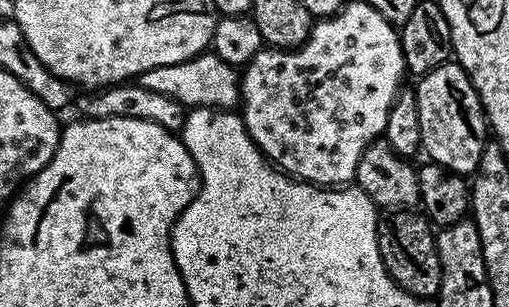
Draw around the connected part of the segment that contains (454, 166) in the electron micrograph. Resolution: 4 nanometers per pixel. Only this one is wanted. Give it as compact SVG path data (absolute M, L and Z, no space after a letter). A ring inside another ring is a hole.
M454 60L444 63L417 79L416 97L420 112L422 150L427 154L425 157L457 174L473 175L488 141L488 123L486 111L482 109L482 102L478 99L466 69Z

